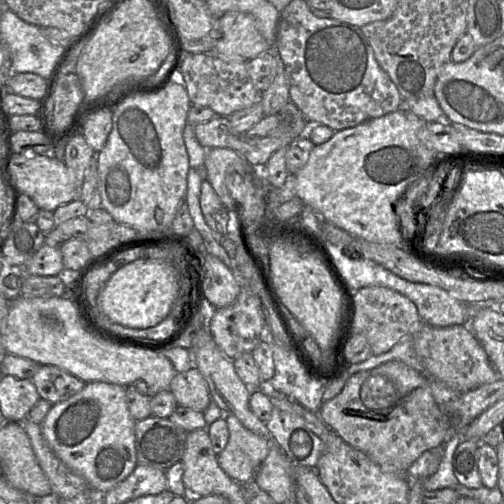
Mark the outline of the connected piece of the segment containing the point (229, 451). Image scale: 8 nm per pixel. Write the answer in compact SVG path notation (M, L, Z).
M225 414L229 439L218 455L220 468L237 483L254 480L257 471L266 459L271 442L243 426L234 414Z

